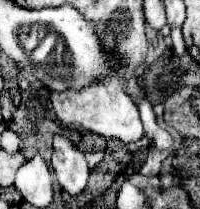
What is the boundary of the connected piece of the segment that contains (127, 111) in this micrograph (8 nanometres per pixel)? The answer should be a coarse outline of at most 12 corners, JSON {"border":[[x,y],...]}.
{"border":[[117,78],[51,92],[57,120],[125,144],[145,136]]}

